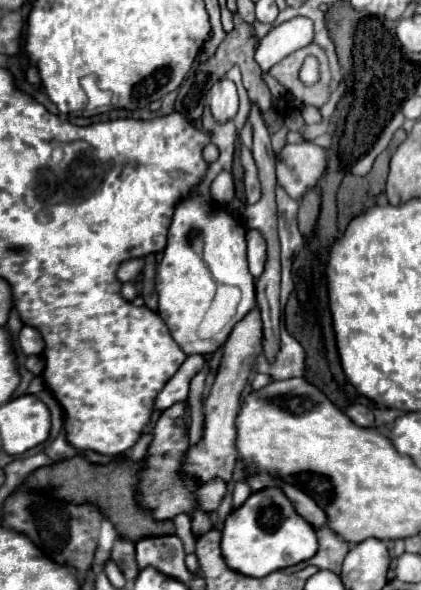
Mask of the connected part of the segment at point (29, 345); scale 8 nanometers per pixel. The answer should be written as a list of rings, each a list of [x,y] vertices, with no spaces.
[[[23,326],[19,336],[17,336],[17,342],[21,346],[21,350],[29,356],[29,354],[41,354],[43,350],[43,340],[41,340],[41,334],[37,332],[37,328],[33,326]]]

